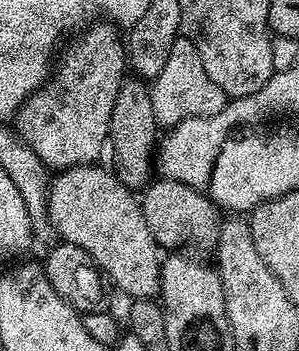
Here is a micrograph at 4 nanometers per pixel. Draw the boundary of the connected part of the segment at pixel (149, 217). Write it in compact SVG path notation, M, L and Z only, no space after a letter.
M163 177L153 178L139 196L140 208L146 217L146 225L150 225L150 233L157 247L176 249L179 243L187 239L197 239L200 243L215 244L222 222L221 208L217 207L203 191L190 189L190 185L182 185L182 181L174 181Z

